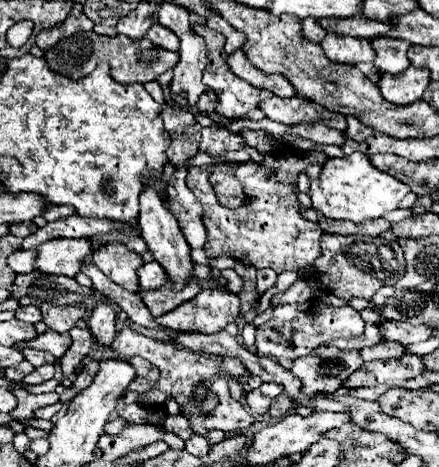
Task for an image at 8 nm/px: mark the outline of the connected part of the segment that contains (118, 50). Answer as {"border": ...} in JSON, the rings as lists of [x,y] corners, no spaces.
{"border":[[[79,32],[79,34],[73,34],[69,38],[59,40],[55,46],[45,50],[45,60],[53,72],[67,76],[67,78],[77,78],[77,80],[91,74],[95,70],[95,66],[99,64],[99,60],[103,60],[111,66],[111,76],[117,82],[121,82],[121,84],[133,84],[133,82],[145,84],[145,82],[157,80],[159,74],[173,68],[179,62],[179,54],[167,52],[159,46],[153,46],[151,40],[147,40],[147,38],[131,40],[129,36],[121,36],[121,34],[109,38],[109,36],[99,36],[95,32]]]}

